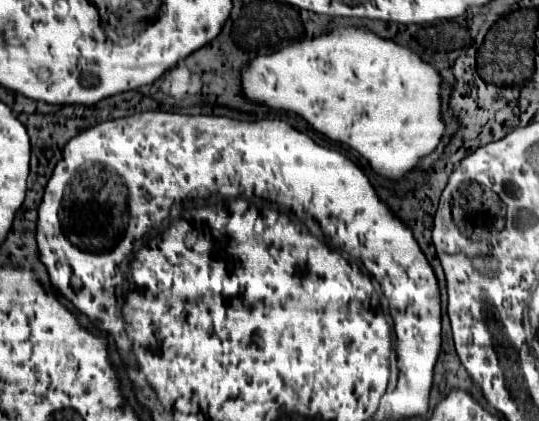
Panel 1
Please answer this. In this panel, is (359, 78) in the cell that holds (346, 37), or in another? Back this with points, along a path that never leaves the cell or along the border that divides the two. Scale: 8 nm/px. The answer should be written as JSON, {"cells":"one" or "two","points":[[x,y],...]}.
{"cells":"one","points":[[362,69]]}

